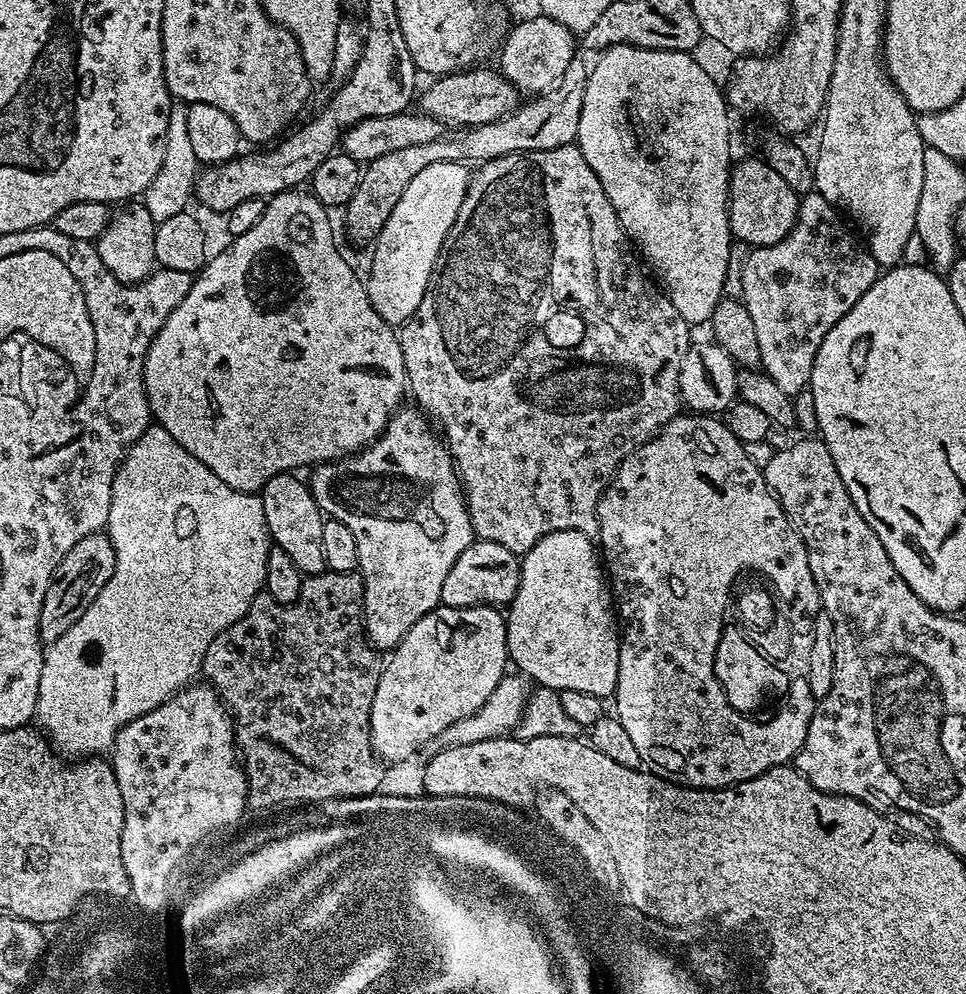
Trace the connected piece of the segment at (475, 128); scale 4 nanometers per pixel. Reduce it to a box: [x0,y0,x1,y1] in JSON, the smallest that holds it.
[343,43,597,240]

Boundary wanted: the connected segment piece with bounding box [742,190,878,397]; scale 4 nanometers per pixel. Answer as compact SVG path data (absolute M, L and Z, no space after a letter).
M805 192L800 196L794 226L786 236L770 246L753 247L742 264L742 302L754 322L760 368L790 397L796 397L809 387L818 346L822 346L822 338L826 338L830 326L846 315L878 279L876 259L861 241L860 244L856 241L857 233L846 220L844 225L843 219L845 217L820 192Z

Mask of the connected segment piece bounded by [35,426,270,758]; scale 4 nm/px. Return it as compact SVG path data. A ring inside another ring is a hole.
M149 426L142 434L142 438L138 438L138 442L129 446L128 453L121 460L112 487L106 531L112 539L116 555L114 574L110 574L110 582L106 582L106 586L98 590L98 598L90 602L86 614L82 614L82 618L78 618L78 622L74 622L74 626L70 626L70 630L66 630L66 634L58 638L58 642L47 645L42 666L42 682L38 684L35 719L38 724L40 720L39 727L50 737L55 751L60 754L69 752L72 755L69 757L72 758L88 758L93 754L107 753L112 743L116 741L118 730L123 724L129 724L134 718L154 710L176 695L181 688L193 683L201 671L204 655L210 642L214 642L214 638L218 638L222 630L226 630L234 622L241 620L254 602L254 598L261 595L265 587L270 537L266 526L266 514L262 514L262 502L259 495L255 492L243 492L226 486L226 482L222 482L222 478L218 478L214 470L198 462L194 454L178 446L178 442L170 438L166 429L159 426Z

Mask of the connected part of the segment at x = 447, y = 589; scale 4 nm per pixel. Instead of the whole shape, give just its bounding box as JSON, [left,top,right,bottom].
[440,538,520,608]

